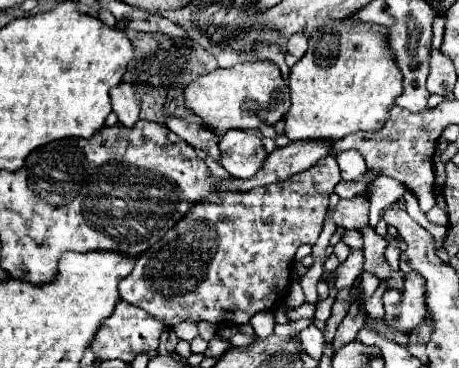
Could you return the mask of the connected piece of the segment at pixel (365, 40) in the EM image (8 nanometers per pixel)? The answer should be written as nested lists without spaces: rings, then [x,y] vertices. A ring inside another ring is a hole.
[[[350,18],[328,20],[322,24],[308,42],[308,50],[304,58],[290,72],[290,92],[292,92],[292,108],[286,114],[286,136],[296,140],[340,140],[342,136],[358,130],[376,130],[382,128],[388,120],[388,110],[394,106],[394,100],[402,94],[402,70],[394,60],[394,52],[390,50],[390,32],[380,24],[370,22],[354,22]]]

